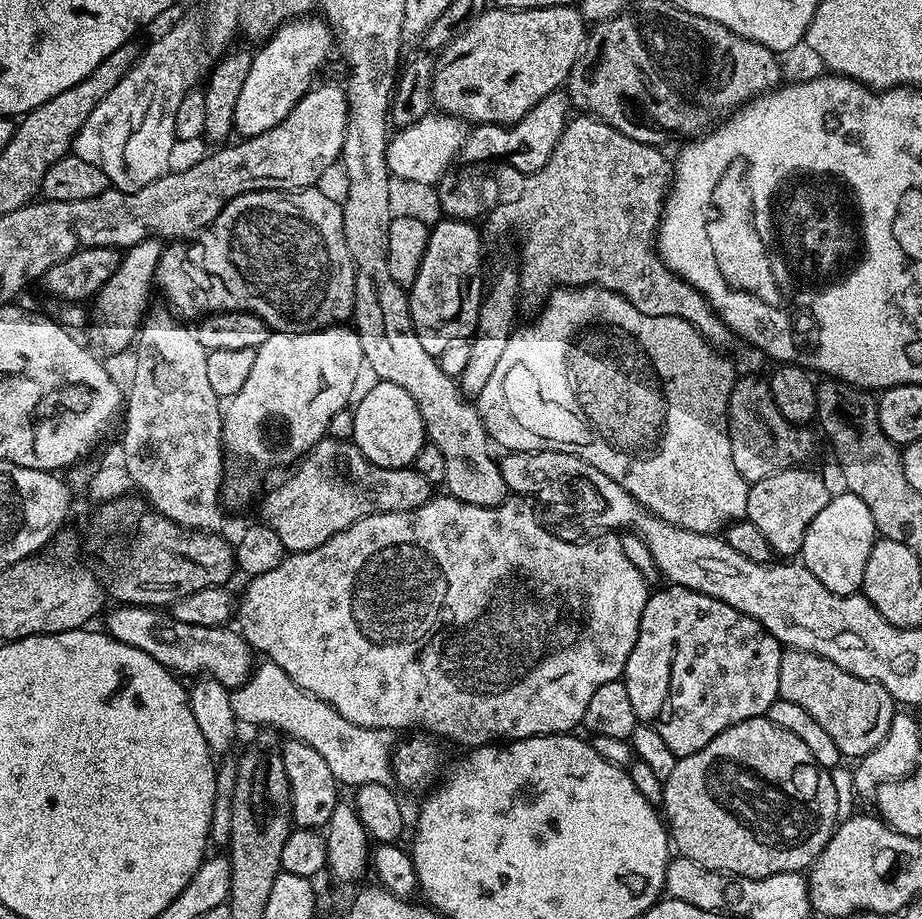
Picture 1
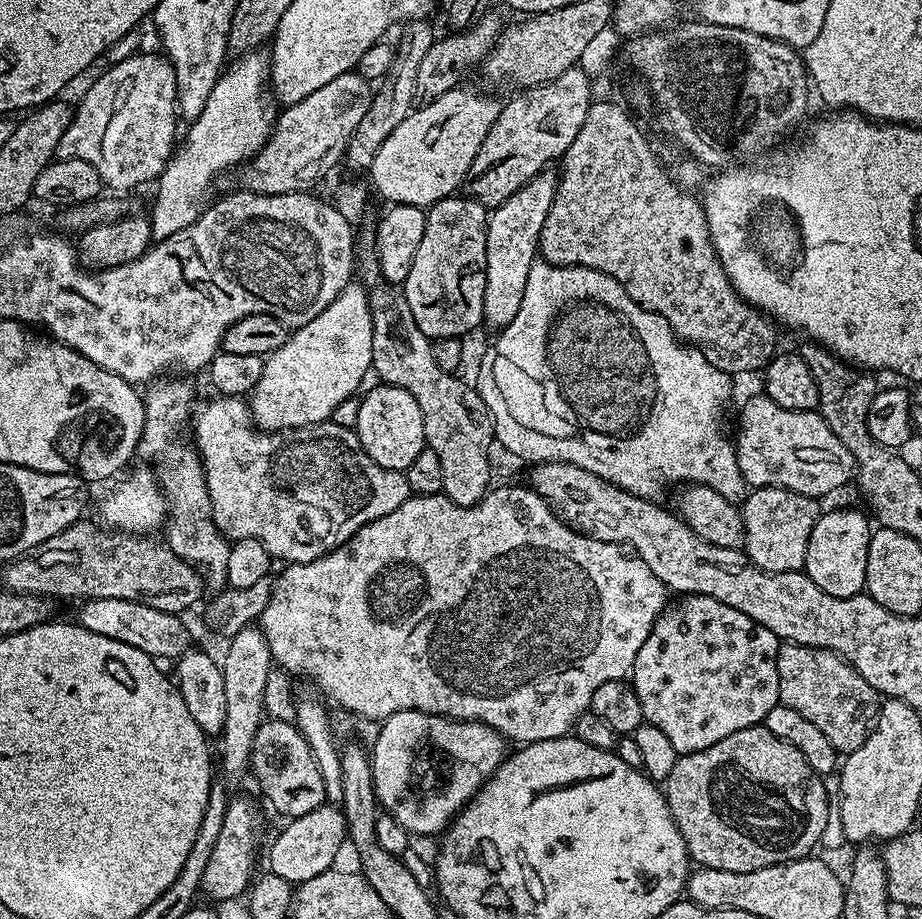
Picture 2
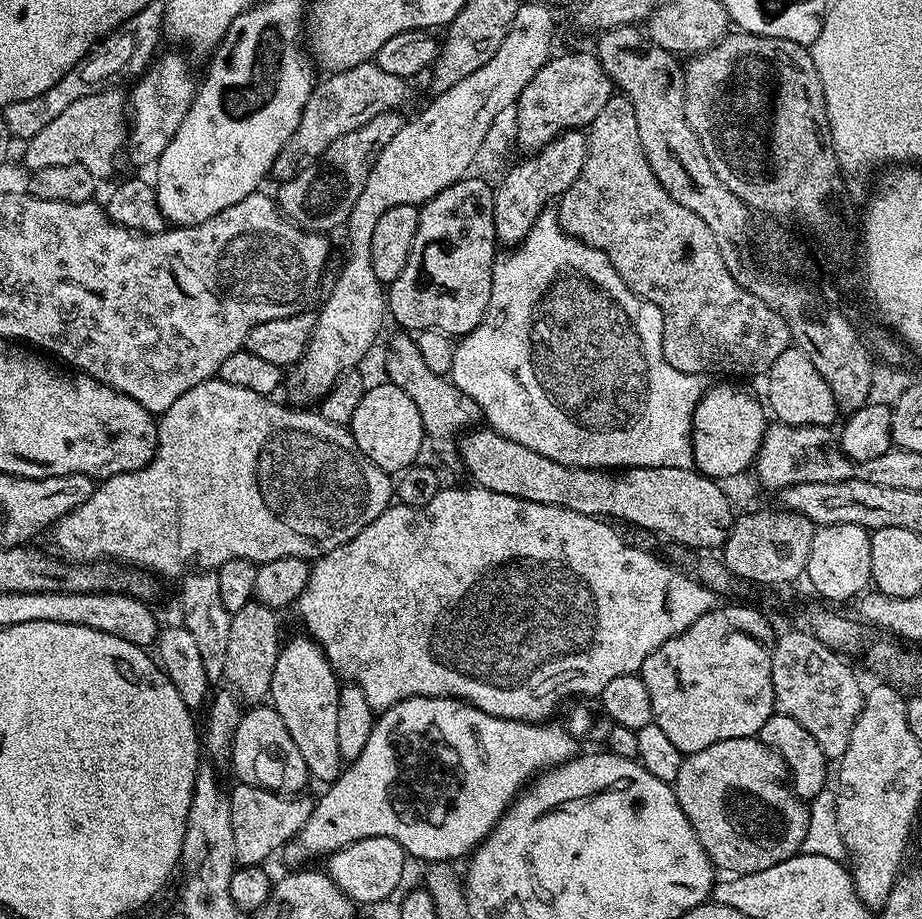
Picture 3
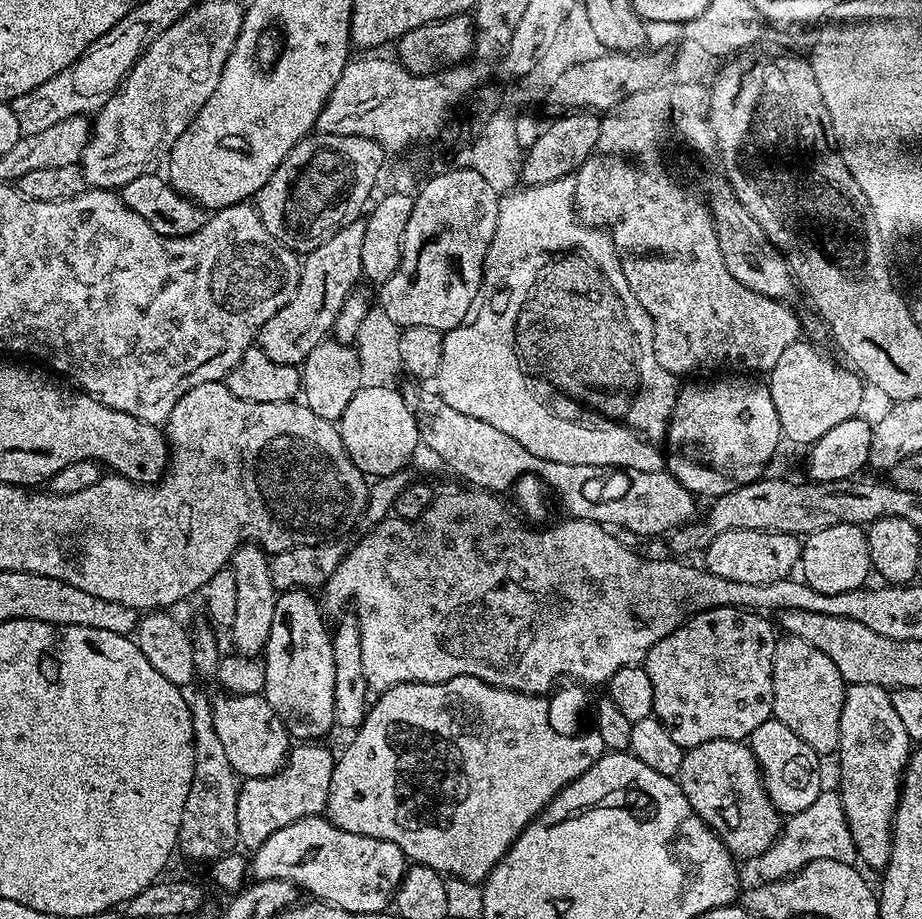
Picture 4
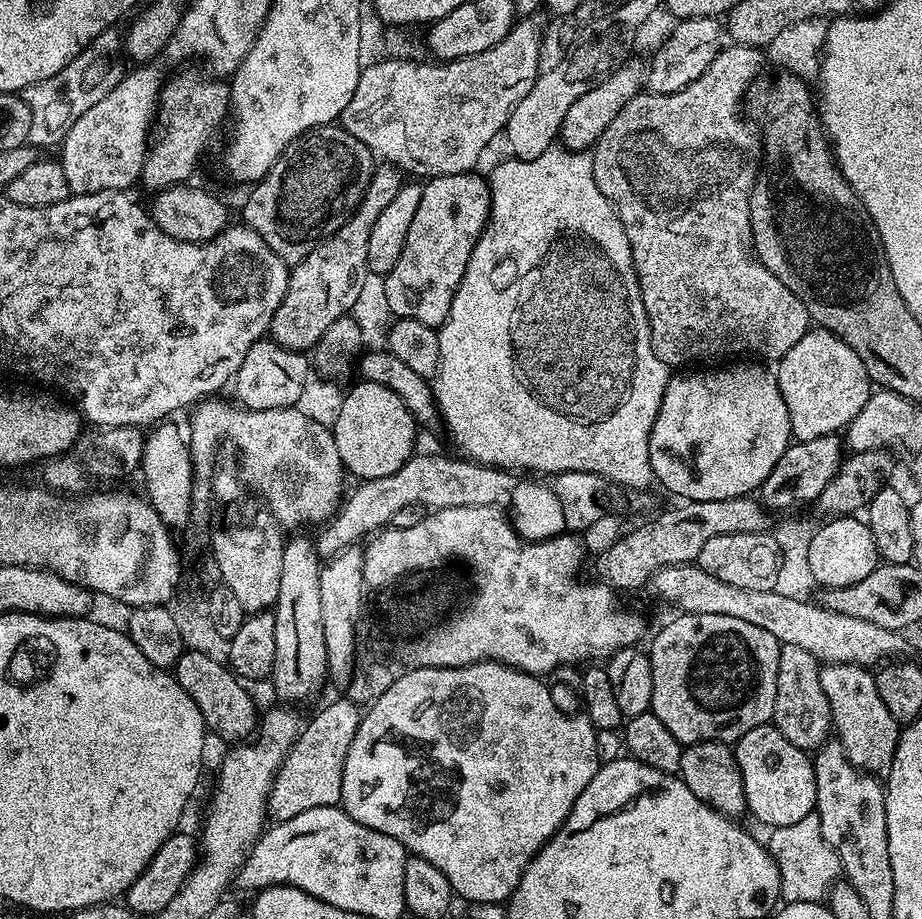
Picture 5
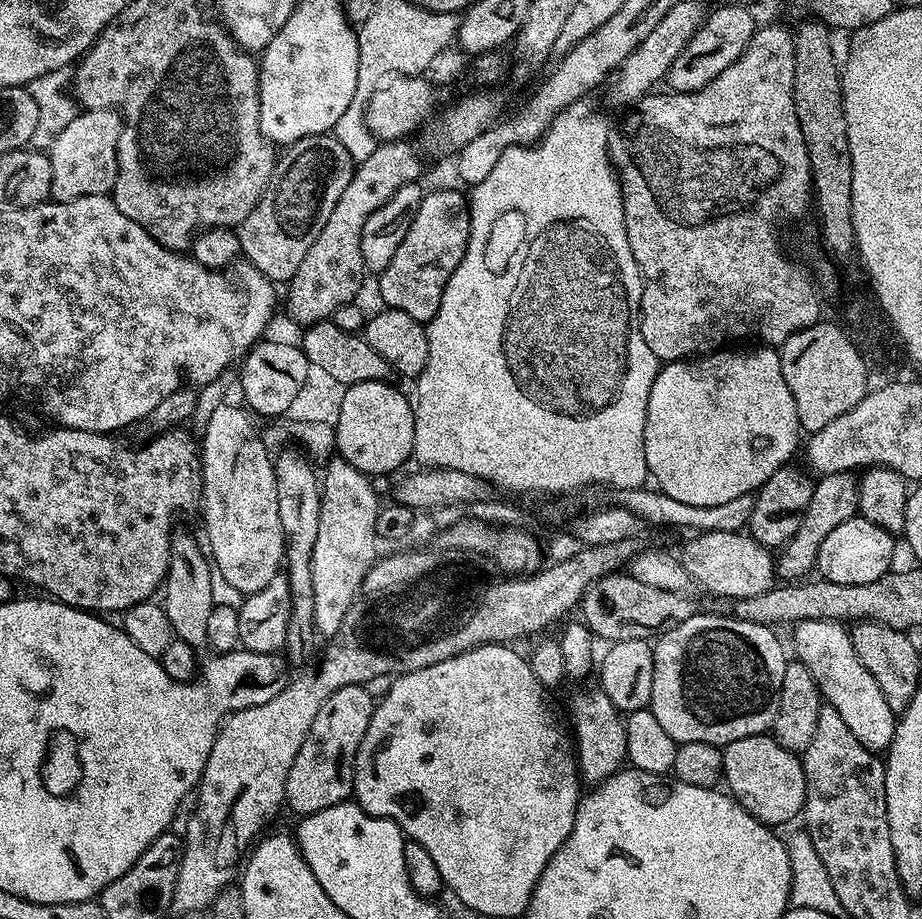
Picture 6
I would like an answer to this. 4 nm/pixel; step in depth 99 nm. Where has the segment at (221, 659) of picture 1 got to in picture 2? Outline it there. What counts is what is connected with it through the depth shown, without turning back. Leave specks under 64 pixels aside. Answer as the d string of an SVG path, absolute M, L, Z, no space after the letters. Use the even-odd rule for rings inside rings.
M118 598L86 600L79 607L80 627L106 638L114 638L118 642L126 642L126 646L134 646L134 650L142 650L142 654L172 662L189 651L188 632L177 613L154 610L154 606L142 606L138 602L126 602Z

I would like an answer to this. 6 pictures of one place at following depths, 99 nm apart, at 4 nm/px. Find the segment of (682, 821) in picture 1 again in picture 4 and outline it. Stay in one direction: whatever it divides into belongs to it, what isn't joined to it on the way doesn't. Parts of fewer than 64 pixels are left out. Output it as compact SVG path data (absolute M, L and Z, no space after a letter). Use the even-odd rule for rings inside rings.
M711 740L687 749L678 777L686 802L712 827L712 833L733 857L755 858L779 838L781 813L770 802L764 789L764 777L751 747L739 740Z

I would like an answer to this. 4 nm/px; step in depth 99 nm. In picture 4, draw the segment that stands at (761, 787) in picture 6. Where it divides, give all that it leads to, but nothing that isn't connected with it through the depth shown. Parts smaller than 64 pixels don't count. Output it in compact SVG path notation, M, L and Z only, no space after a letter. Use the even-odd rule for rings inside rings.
M774 718L767 720L762 722L762 726L758 726L758 730L752 732L750 747L760 767L760 774L764 777L766 794L777 812L790 817L813 805L822 791L820 784L822 757L813 748L806 746L806 742L802 742L802 738L794 734L794 730L782 726L782 722Z

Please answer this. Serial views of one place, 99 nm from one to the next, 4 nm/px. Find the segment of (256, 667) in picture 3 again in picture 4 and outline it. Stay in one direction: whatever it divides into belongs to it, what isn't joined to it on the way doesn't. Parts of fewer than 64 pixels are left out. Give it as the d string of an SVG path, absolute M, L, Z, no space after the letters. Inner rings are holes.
M245 544L232 555L230 567L237 585L237 612L234 623L228 630L232 636L233 648L239 655L257 657L264 651L274 618L275 604L278 597L270 579L270 556L264 549L254 544Z

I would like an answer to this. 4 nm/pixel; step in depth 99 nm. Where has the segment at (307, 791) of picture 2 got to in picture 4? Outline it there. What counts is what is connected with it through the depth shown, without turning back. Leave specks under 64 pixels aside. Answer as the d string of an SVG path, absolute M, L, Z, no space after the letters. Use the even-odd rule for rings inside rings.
M220 694L220 697L212 700L212 717L214 730L222 747L226 749L226 758L230 761L230 766L234 766L237 777L273 776L277 770L283 768L288 760L290 737L286 726L264 700L263 695Z

